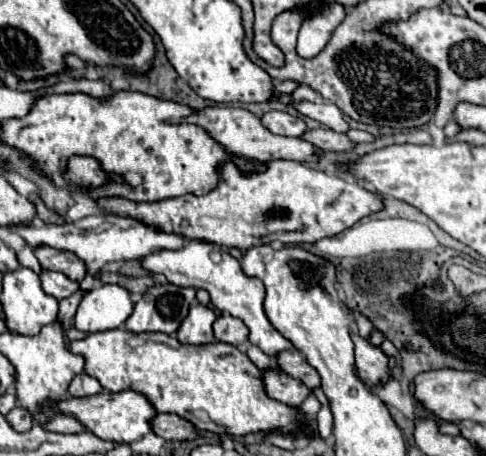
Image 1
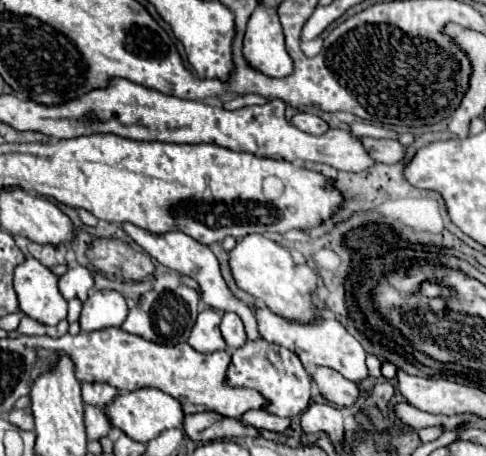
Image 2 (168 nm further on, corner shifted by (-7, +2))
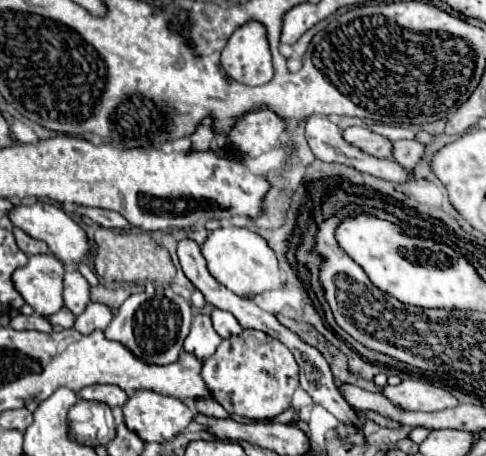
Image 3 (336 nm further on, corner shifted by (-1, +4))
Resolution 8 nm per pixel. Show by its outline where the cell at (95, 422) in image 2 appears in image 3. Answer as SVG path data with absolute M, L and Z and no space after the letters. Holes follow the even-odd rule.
M78 398L78 402L70 408L70 412L68 412L68 416L72 418L72 420L88 420L90 418L90 410L88 410L88 402L86 400L82 400L82 398Z

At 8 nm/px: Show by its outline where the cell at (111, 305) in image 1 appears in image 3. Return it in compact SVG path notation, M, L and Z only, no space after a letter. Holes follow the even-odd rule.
M90 302L86 306L86 310L76 318L74 328L80 334L90 334L94 330L104 330L112 320L112 312L108 306L98 304L98 302Z

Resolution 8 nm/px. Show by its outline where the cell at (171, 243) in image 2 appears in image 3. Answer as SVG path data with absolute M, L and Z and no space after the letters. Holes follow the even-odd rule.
M76 206L76 212L80 216L88 216L92 218L96 224L104 226L104 228L124 228L128 230L130 224L128 220L118 214L118 212L112 212L112 210L104 210L104 208L88 208L88 206Z

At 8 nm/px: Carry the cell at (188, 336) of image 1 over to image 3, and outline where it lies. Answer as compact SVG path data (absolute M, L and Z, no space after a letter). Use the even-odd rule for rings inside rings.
M198 314L192 320L192 330L190 330L190 336L184 342L184 350L190 352L192 356L200 358L200 360L206 360L214 354L214 350L218 348L220 342L222 342L222 338L212 328L210 316Z

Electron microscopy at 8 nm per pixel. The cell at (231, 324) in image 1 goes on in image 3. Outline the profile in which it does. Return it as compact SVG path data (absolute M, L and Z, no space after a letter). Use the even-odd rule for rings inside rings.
M218 308L212 312L212 324L214 324L214 330L222 338L230 338L230 336L242 332L242 326L238 324L238 320L234 320L234 316L230 312L222 312Z

